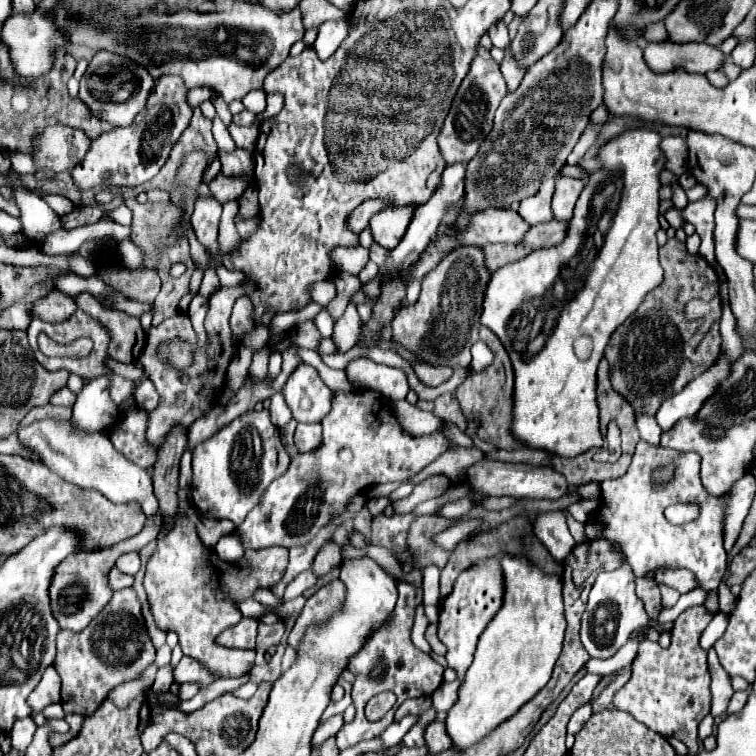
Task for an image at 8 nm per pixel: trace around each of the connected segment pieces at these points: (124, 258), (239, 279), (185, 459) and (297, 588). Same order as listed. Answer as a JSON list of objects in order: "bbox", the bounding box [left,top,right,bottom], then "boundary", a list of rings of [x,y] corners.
[{"bbox":[119,239,145,269],"boundary":[[[125,239],[125,241],[119,243],[119,257],[121,257],[121,263],[129,269],[145,267],[143,265],[143,259],[145,259],[143,249],[139,249],[131,239]]]},{"bbox":[217,265,247,287],"boundary":[[[223,265],[217,267],[217,275],[221,279],[223,287],[233,287],[233,285],[241,285],[247,281],[247,275],[243,271],[229,271]]]},{"bbox":[179,451,192,489],"boundary":[[[185,451],[179,464],[180,487],[187,489],[192,481],[192,453]]]},{"bbox":[283,567,318,601],"boundary":[[[312,567],[310,570],[307,570],[299,574],[289,585],[287,586],[283,601],[289,601],[296,598],[302,594],[305,590],[311,588],[317,583],[318,579],[313,573]]]}]

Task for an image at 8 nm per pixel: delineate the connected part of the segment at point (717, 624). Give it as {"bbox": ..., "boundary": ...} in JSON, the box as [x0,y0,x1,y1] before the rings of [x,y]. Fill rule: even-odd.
{"bbox":[701,613,729,651],"boundary":[[[717,613],[715,619],[707,625],[707,629],[703,631],[701,635],[701,647],[707,651],[713,647],[713,643],[725,633],[727,629],[727,623],[729,623],[729,615],[725,613]]]}

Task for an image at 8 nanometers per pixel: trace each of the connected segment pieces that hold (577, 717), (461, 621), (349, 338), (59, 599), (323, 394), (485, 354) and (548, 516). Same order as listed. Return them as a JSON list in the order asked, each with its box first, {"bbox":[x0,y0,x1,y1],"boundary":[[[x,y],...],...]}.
[{"bbox":[567,703,591,735],"boundary":[[[587,703],[587,705],[583,705],[583,707],[579,707],[575,713],[573,713],[573,717],[571,717],[571,721],[569,721],[569,725],[567,725],[567,733],[571,733],[571,735],[575,735],[585,723],[587,723],[587,719],[591,717],[591,705]]]},{"bbox":[439,555,503,681],"boundary":[[[501,555],[487,559],[479,567],[471,567],[463,571],[455,583],[453,593],[441,603],[439,613],[439,639],[447,645],[447,665],[457,673],[457,681],[463,681],[465,671],[469,669],[475,653],[475,645],[487,623],[501,607],[503,599],[503,577],[499,567]]]},{"bbox":[333,303,362,353],"boundary":[[[349,303],[344,314],[337,321],[333,333],[333,341],[341,353],[347,352],[358,344],[362,334],[362,324],[356,305]]]},{"bbox":[49,513,159,633],"boundary":[[[159,513],[147,519],[147,523],[139,535],[129,537],[117,545],[111,545],[109,549],[99,549],[99,551],[83,551],[81,549],[77,553],[71,553],[55,569],[49,593],[51,593],[51,611],[53,611],[53,617],[59,621],[61,629],[79,633],[91,623],[93,617],[99,615],[99,611],[113,597],[113,589],[109,589],[109,583],[107,583],[107,573],[109,573],[109,569],[113,569],[117,557],[127,551],[141,551],[149,541],[153,541],[157,537],[157,531],[159,531]]]},{"bbox":[281,363,331,423],"boundary":[[[305,363],[297,365],[281,393],[293,419],[301,423],[319,423],[331,409],[331,389],[323,383],[317,369]]]},{"bbox":[471,341,493,371],"boundary":[[[477,341],[471,347],[471,355],[473,355],[473,361],[471,361],[473,371],[483,371],[489,365],[489,361],[493,361],[493,353],[487,349],[487,345],[483,341]]]},{"bbox":[535,511,575,563],"boundary":[[[561,511],[545,513],[545,525],[535,525],[535,537],[547,547],[547,551],[559,563],[575,547],[575,541],[571,539],[565,515]]]}]

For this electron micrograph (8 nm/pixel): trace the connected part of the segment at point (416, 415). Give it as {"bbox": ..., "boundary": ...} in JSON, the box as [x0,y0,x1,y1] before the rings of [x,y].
{"bbox":[393,401,443,435],"boundary":[[[395,401],[393,403],[393,413],[403,425],[405,431],[411,435],[427,435],[427,433],[441,433],[443,421],[437,419],[433,413],[423,411],[407,401]]]}

